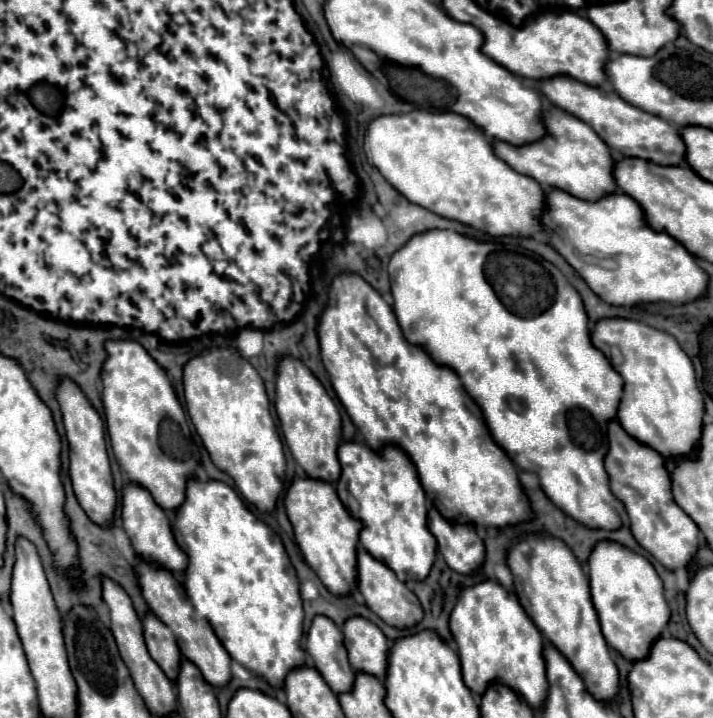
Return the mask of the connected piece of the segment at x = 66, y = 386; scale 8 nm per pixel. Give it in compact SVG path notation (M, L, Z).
M64 378L56 390L58 404L64 414L64 428L66 428L66 438L70 442L70 478L72 486L76 492L76 498L88 518L102 526L108 528L114 520L114 510L116 510L116 490L114 490L114 478L110 470L110 460L106 454L106 440L104 440L104 422L98 416L98 412L90 406L82 390L68 378Z

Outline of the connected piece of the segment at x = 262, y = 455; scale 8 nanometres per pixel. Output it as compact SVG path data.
M206 350L184 366L184 396L188 414L214 466L234 480L236 490L254 504L258 512L274 512L276 500L284 488L286 458L270 416L270 400L264 382L252 364L236 350Z

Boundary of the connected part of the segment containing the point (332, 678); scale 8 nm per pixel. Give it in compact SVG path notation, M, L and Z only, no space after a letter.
M314 618L306 636L306 652L334 694L344 694L354 688L356 672L348 662L344 636L330 618Z

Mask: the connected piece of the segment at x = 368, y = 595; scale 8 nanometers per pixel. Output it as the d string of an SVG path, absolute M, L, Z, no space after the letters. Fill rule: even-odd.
M358 550L358 590L364 596L368 608L376 616L380 616L388 626L404 630L404 628L418 624L424 618L424 610L422 610L420 600L416 598L416 594L404 582L400 582L388 566L378 562L364 550Z

